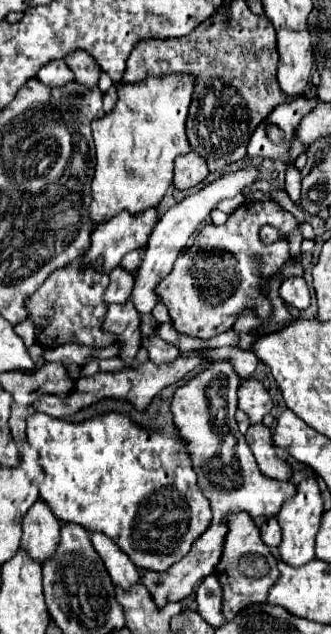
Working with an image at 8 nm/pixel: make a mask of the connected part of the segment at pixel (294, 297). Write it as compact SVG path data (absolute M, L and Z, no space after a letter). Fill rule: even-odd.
M289 277L289 279L285 279L281 283L279 295L281 295L281 299L283 299L283 303L287 307L295 307L299 311L307 309L309 301L311 301L311 293L309 293L309 287L307 287L303 277Z

